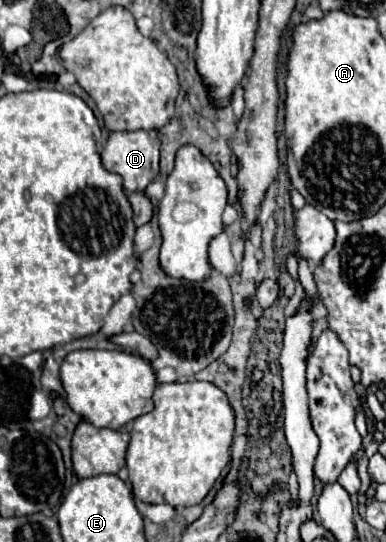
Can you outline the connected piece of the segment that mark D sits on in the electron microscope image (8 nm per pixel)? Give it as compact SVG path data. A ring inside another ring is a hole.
M146 130L112 132L102 150L102 164L124 178L126 192L144 192L158 176L158 146Z

